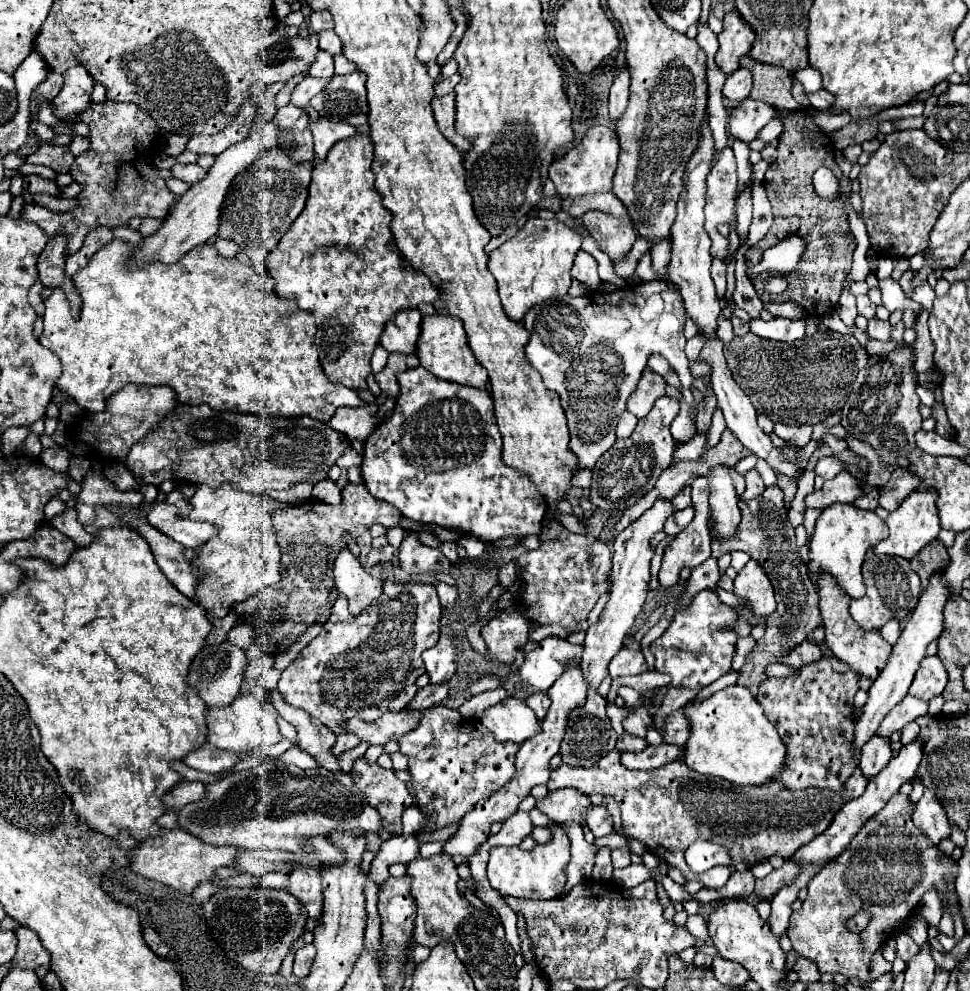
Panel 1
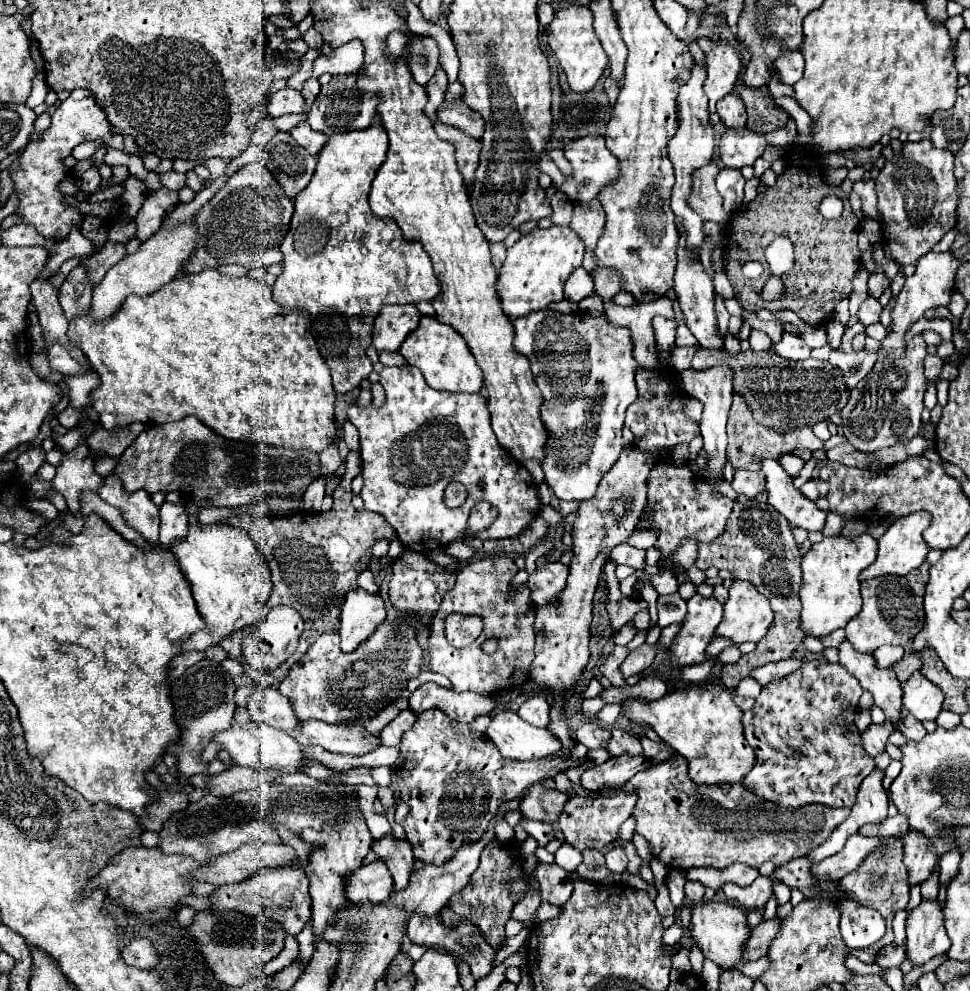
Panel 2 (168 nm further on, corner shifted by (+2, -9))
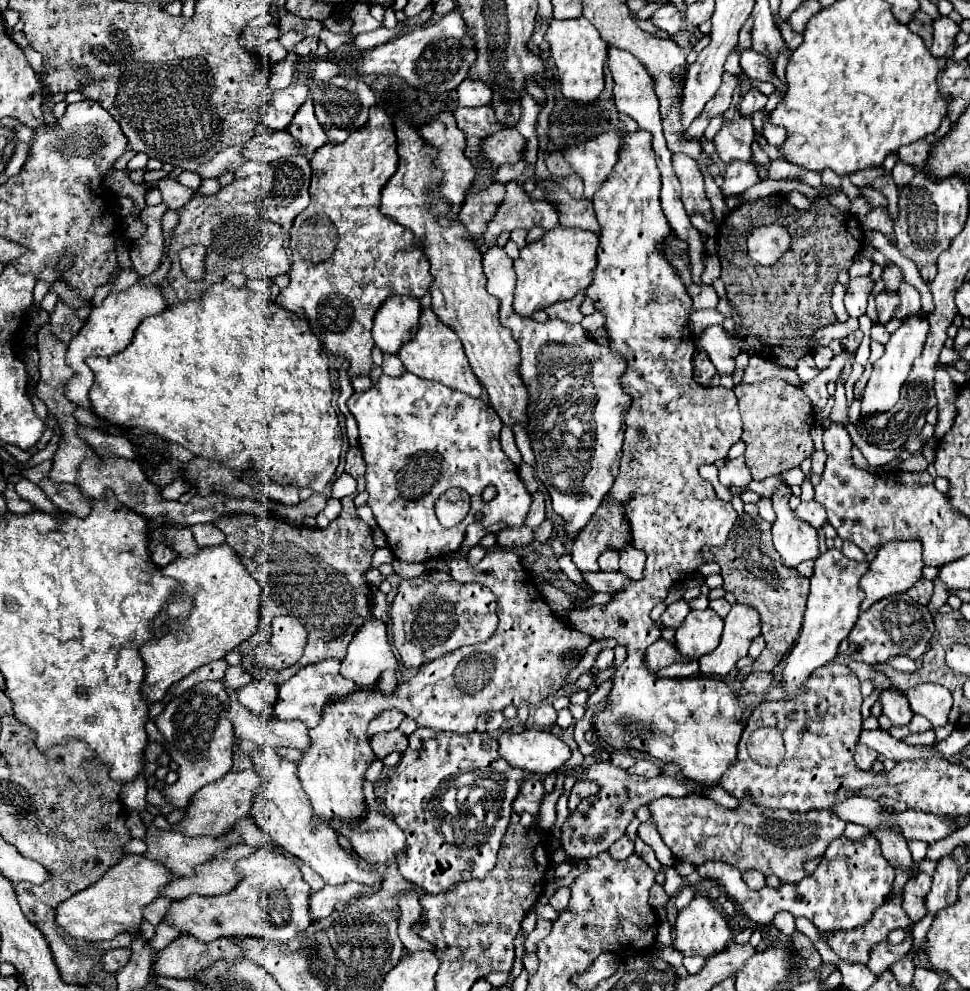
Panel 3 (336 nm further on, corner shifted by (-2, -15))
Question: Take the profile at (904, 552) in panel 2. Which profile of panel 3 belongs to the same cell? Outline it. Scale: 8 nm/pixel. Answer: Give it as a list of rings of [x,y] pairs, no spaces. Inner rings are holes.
[[[908,540],[908,542],[888,542],[884,544],[878,552],[876,558],[870,562],[868,572],[860,580],[860,588],[864,590],[866,598],[862,602],[862,610],[870,608],[878,600],[892,596],[892,594],[902,594],[912,588],[912,584],[922,576],[922,544],[918,540]]]

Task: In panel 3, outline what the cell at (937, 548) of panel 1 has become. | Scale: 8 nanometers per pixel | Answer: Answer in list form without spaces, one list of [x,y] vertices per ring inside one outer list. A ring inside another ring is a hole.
[[[920,578],[920,580],[918,580],[918,582],[908,590],[908,596],[910,596],[914,602],[918,602],[918,604],[928,606],[930,596],[932,596],[932,582]]]

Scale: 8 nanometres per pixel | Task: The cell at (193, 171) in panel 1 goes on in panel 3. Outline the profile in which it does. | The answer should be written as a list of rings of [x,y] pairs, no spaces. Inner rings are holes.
[[[164,178],[158,182],[158,190],[162,192],[162,200],[170,210],[178,210],[182,208],[190,198],[192,198],[192,190],[182,186],[178,180],[174,178]]]

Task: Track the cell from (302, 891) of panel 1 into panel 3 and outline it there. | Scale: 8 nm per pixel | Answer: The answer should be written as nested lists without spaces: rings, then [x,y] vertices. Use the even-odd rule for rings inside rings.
[[[258,848],[252,856],[238,860],[238,872],[240,882],[232,892],[176,900],[166,912],[164,922],[202,942],[212,942],[220,936],[260,936],[276,942],[288,942],[310,926],[310,886],[302,880],[302,872],[290,856],[274,848]]]

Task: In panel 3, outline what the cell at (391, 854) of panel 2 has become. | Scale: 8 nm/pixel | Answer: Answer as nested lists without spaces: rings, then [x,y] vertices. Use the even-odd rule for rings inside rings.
[[[376,810],[366,812],[366,820],[358,824],[358,828],[344,828],[344,836],[350,838],[352,848],[366,860],[374,862],[390,862],[396,858],[396,852],[404,848],[406,836],[390,820],[390,816],[384,816]]]

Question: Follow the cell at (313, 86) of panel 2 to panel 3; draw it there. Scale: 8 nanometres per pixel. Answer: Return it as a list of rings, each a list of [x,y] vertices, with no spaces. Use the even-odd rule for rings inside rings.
[[[310,98],[294,114],[286,132],[294,138],[294,144],[298,144],[298,150],[304,156],[312,156],[320,146],[328,142],[324,128],[320,128],[320,122],[314,116],[314,104]]]

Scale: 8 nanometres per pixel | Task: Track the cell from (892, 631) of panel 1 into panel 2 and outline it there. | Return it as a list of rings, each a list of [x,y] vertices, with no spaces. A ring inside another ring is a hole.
[[[886,644],[886,646],[880,646],[880,648],[874,652],[874,656],[876,656],[876,662],[878,662],[880,666],[892,666],[894,662],[902,660],[904,648],[902,648],[902,646],[890,646],[890,644]]]

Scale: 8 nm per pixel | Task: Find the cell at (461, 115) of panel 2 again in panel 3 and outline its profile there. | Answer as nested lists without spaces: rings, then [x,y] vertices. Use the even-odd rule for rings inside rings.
[[[502,130],[496,132],[494,136],[490,136],[486,140],[486,144],[482,144],[482,152],[496,164],[516,164],[518,160],[522,160],[524,156],[524,148],[526,148],[526,138],[522,134],[518,134],[518,130]]]

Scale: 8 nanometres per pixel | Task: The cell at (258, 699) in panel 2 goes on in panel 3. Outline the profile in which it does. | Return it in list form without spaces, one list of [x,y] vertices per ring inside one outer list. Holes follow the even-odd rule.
[[[252,680],[250,684],[238,688],[238,700],[258,716],[262,716],[264,710],[274,706],[276,696],[278,696],[278,686],[268,680]]]

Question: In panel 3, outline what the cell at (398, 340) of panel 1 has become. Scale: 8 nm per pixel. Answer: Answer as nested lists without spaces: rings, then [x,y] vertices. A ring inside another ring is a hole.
[[[390,296],[374,316],[372,338],[386,354],[396,354],[418,330],[420,302],[410,296]]]

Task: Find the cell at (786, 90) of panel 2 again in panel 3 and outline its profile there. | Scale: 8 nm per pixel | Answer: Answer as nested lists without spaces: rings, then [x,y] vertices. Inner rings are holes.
[[[734,48],[732,52],[738,52],[738,56],[740,56],[740,66],[742,66],[744,74],[748,74],[748,78],[752,78],[752,80],[762,80],[762,82],[772,82],[778,90],[780,90],[780,88],[786,88],[786,86],[770,72],[772,62],[770,62],[766,56],[762,58],[762,54],[758,54],[758,52],[740,50],[740,48]]]

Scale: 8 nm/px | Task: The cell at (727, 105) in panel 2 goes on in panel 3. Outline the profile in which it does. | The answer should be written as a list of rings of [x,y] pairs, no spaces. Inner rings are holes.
[[[734,116],[730,126],[724,126],[714,136],[716,154],[726,166],[734,160],[748,162],[752,158],[752,150],[750,150],[752,142],[754,142],[754,126],[752,120],[744,116]]]

